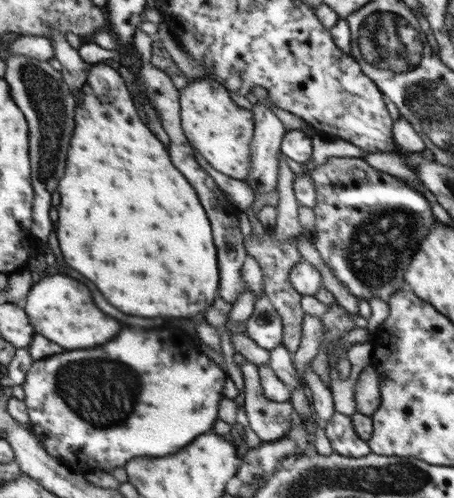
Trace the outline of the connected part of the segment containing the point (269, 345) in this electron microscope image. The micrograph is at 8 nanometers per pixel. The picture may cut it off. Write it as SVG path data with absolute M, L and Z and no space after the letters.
M263 290L260 298L255 301L251 317L247 320L246 335L266 350L278 348L283 344L282 325L281 316Z

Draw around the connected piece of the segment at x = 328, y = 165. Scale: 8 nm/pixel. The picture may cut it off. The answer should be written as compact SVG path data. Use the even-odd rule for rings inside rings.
M331 156L322 166L311 170L310 174L317 194L317 205L313 209L316 222L313 244L320 257L330 267L338 282L357 299L369 301L380 298L388 302L404 284L404 270L408 267L410 258L419 250L422 236L430 226L438 222L428 200L406 181L370 167L363 158Z

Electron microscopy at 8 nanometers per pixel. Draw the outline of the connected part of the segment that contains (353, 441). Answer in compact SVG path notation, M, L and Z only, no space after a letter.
M335 412L332 418L324 423L324 428L334 452L348 458L365 457L371 453L367 441L356 434L351 416Z

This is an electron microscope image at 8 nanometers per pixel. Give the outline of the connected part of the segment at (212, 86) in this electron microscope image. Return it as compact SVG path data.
M212 77L191 80L179 90L181 127L200 158L230 178L245 180L250 170L250 141L253 137L252 111L236 105L225 86Z

